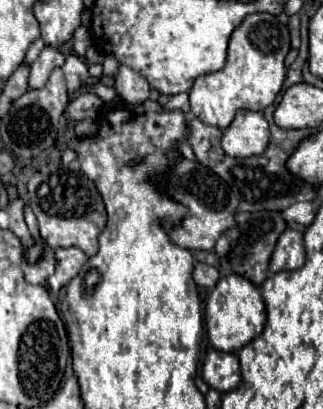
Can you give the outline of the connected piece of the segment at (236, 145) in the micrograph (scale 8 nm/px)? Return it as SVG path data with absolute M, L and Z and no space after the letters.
M239 111L221 139L221 147L231 157L261 155L269 145L269 123L261 113Z

